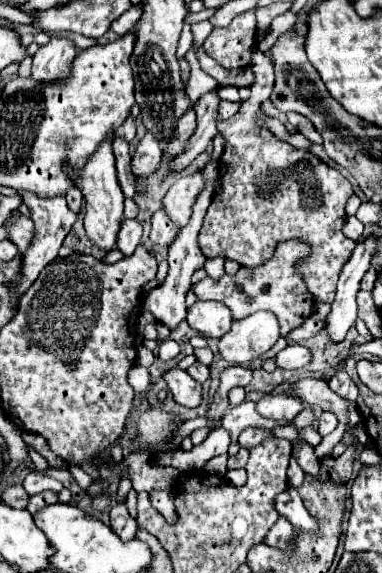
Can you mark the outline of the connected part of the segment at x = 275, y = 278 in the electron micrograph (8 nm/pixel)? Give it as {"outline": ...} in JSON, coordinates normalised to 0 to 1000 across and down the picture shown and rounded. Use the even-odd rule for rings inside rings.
{"outline":[[[741,421],[720,431],[720,445],[673,462],[673,466],[631,466],[615,480],[584,480],[579,487],[537,483],[516,497],[505,497],[510,515],[526,525],[579,525],[605,539],[605,557],[631,560],[673,543],[709,543],[730,557],[736,585],[751,588],[767,574],[798,564],[798,529],[804,529],[804,557],[825,536],[819,515],[804,508],[793,480],[772,469],[783,455],[798,455],[814,445],[814,431],[798,421]]]}

